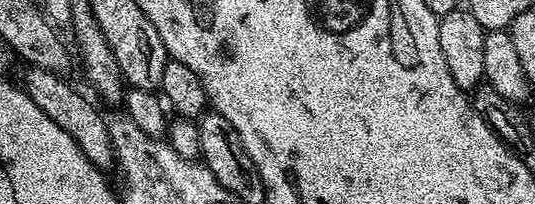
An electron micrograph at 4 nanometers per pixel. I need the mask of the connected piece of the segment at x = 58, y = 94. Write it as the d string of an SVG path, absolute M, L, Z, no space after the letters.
M32 66L26 67L24 70L26 72L23 91L29 95L31 102L35 102L35 106L39 106L39 110L43 110L43 114L47 114L47 118L51 118L51 122L55 122L55 126L63 126L63 130L67 130L67 134L71 134L71 138L75 138L75 142L81 147L83 154L87 154L87 158L96 168L112 169L115 164L113 143L109 137L109 125L106 117L101 117L100 110L83 93L76 92L68 84L65 76L57 76L54 72Z

